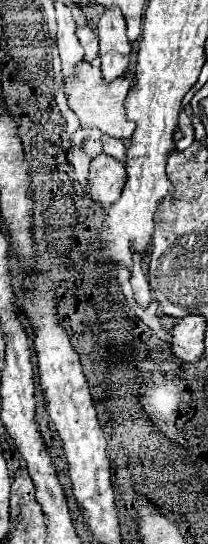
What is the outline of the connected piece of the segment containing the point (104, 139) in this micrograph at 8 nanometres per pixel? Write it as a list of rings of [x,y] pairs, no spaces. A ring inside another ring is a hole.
[[[101,135],[101,143],[103,143],[103,151],[109,157],[115,157],[119,161],[125,161],[127,147],[125,147],[125,143],[121,139],[113,139],[113,137],[107,137],[107,135]]]

